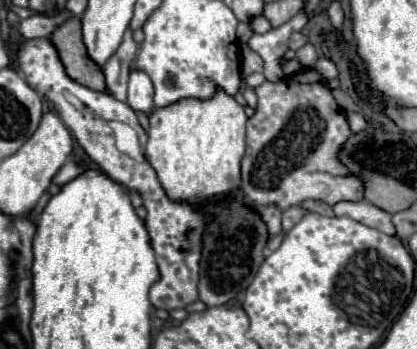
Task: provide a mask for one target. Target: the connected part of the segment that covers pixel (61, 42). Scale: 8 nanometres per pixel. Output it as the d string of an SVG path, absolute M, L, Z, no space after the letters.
M71 16L63 24L59 24L49 40L57 48L59 58L65 66L65 72L71 80L91 90L105 92L103 72L89 60L85 52L85 46L81 40L81 20L79 18Z

